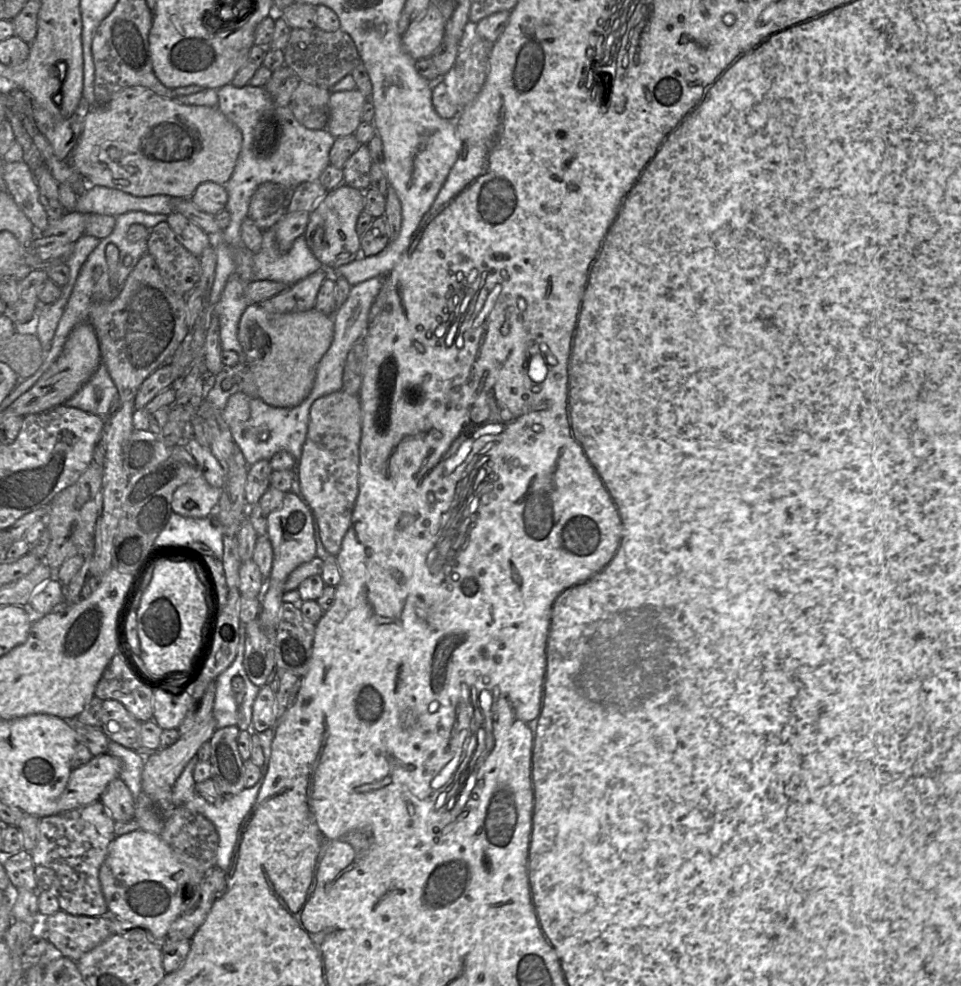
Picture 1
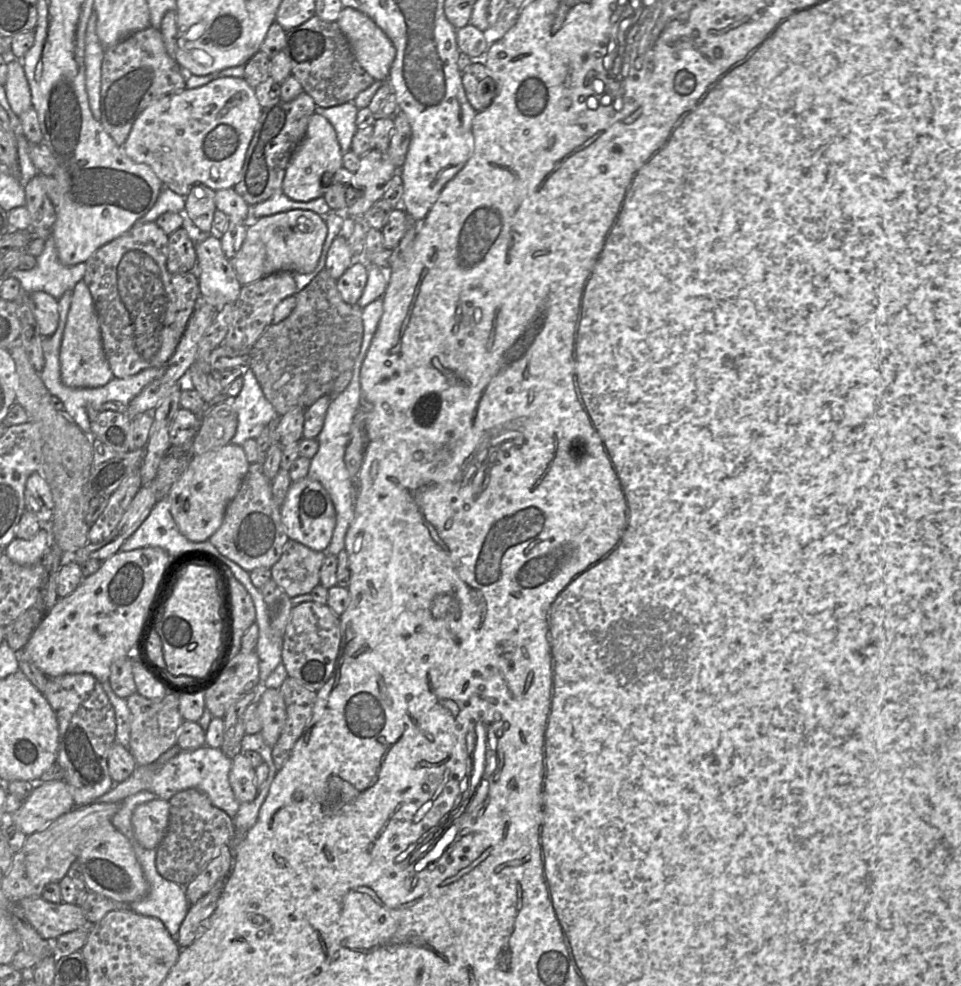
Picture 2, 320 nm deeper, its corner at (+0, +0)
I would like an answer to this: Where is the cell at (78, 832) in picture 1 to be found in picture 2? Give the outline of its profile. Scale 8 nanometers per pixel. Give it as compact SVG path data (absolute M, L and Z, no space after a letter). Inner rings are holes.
M91 674L49 677L44 697L54 710L59 729L56 762L64 769L76 807L93 803L108 792L113 780L108 769L108 753L115 742L115 711L102 684Z

